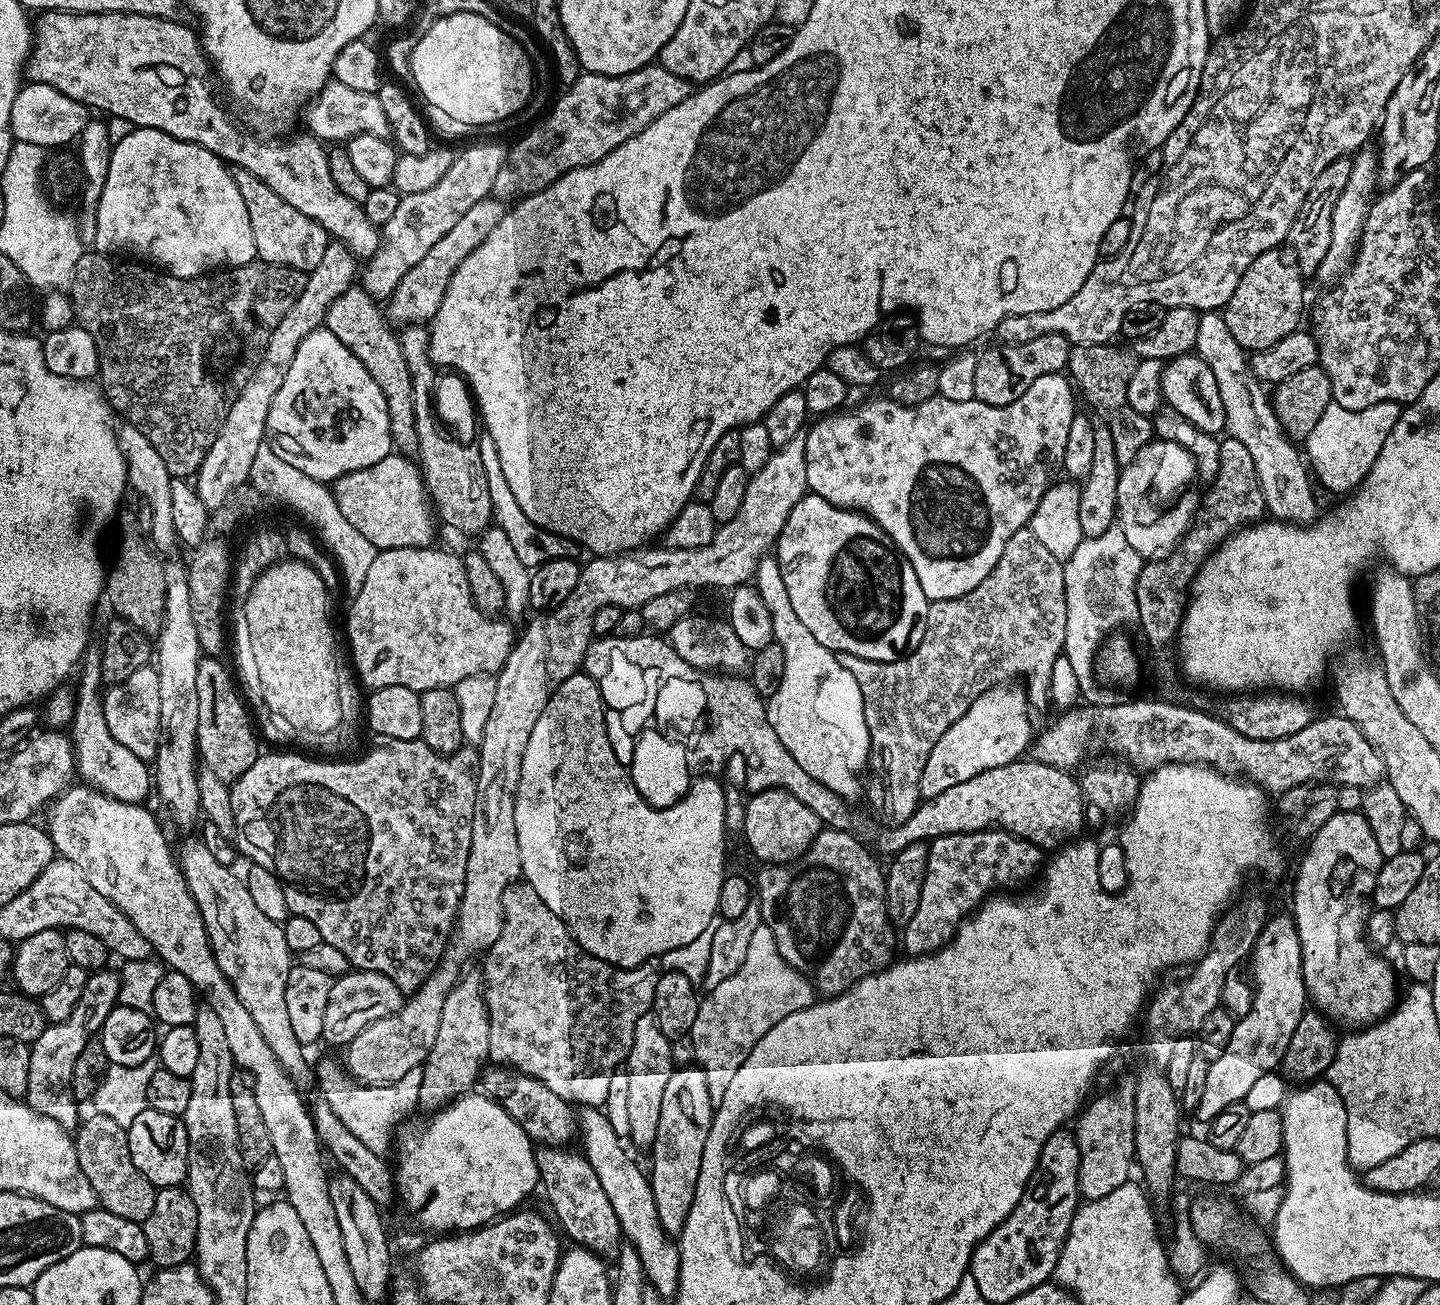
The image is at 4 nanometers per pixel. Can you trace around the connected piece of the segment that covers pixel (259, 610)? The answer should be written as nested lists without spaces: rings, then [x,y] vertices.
[[[285,558],[276,564],[271,564],[265,572],[254,582],[254,586],[248,591],[247,596],[243,597],[244,604],[244,624],[248,627],[248,648],[252,651],[254,671],[260,679],[260,690],[264,695],[264,703],[269,707],[274,715],[281,715],[290,722],[301,733],[304,732],[332,732],[341,727],[340,694],[339,680],[341,673],[336,672],[336,636],[332,633],[332,620],[328,617],[328,597],[330,591],[323,584],[322,578],[311,568],[306,561]]]

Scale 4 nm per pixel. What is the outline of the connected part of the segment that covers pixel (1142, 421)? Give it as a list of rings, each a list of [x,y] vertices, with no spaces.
[[[1115,343],[1095,344],[1094,346],[1075,345],[1068,354],[1067,375],[1071,383],[1084,395],[1084,400],[1096,411],[1095,419],[1106,426],[1114,442],[1117,462],[1123,466],[1134,462],[1138,450],[1154,439],[1152,420],[1138,414],[1134,406],[1130,406],[1130,398],[1126,398],[1126,386],[1130,386],[1130,378],[1138,363],[1137,357],[1124,348],[1115,348]]]

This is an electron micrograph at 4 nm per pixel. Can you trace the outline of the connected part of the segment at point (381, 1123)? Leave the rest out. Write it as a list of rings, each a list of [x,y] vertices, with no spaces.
[[[324,1060],[320,1065],[315,1065],[315,1079],[320,1079],[319,1095],[328,1103],[330,1110],[334,1110],[338,1118],[342,1118],[342,1126],[346,1126],[346,1130],[350,1130],[354,1138],[359,1138],[369,1150],[374,1150],[374,1154],[384,1156],[387,1148],[391,1149],[394,1144],[392,1123],[403,1112],[419,1105],[421,1069],[410,1070],[410,1074],[406,1074],[406,1078],[400,1078],[398,1082],[370,1088],[367,1084],[356,1083],[337,1061],[336,1064],[332,1060]]]

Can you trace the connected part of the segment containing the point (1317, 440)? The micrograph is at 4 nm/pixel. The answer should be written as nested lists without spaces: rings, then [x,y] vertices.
[[[1378,402],[1378,406],[1366,406],[1366,410],[1346,410],[1346,406],[1334,403],[1326,406],[1322,418],[1318,418],[1314,430],[1310,430],[1302,444],[1319,487],[1321,484],[1339,494],[1347,494],[1357,488],[1366,478],[1370,466],[1374,466],[1374,458],[1378,458],[1382,442],[1386,442],[1386,434],[1394,430],[1394,422],[1398,422],[1401,411],[1401,405],[1394,402]]]

